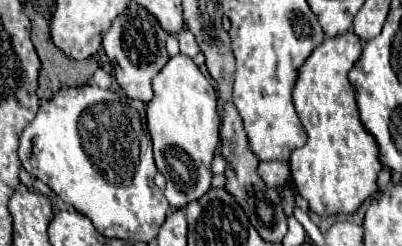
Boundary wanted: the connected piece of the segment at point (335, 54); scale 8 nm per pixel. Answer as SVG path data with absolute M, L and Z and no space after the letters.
M353 29L337 37L325 37L305 59L293 85L293 103L307 131L307 143L293 149L289 165L297 193L307 199L309 209L319 217L355 213L377 191L377 173L381 171L377 145L361 125L355 91L347 79L359 55L361 39Z

